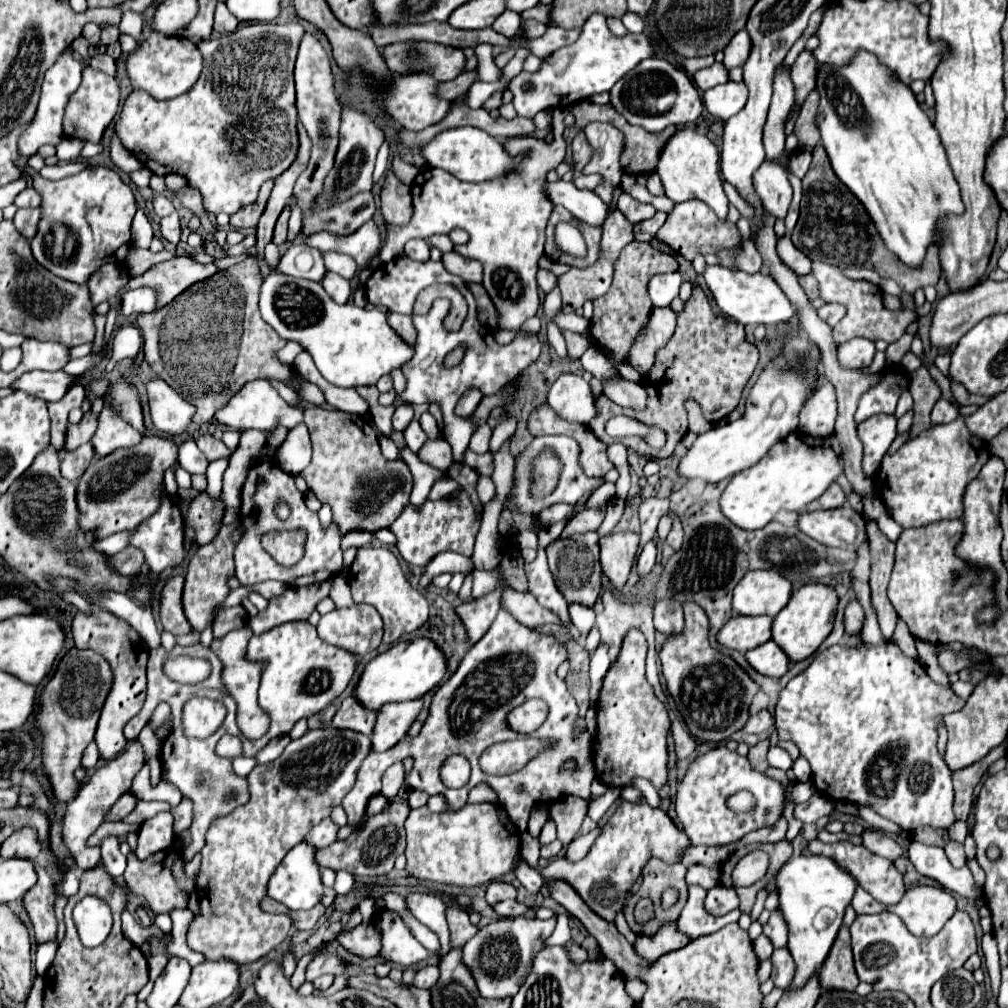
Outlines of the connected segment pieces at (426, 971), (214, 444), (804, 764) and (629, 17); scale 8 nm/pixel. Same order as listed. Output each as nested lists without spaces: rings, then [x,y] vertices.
[[[425,966],[425,968],[421,968],[421,970],[415,974],[413,986],[431,990],[431,988],[437,984],[437,980],[439,980],[439,968],[437,968],[437,966]]]
[[[209,434],[207,436],[201,436],[197,440],[197,446],[205,454],[207,460],[219,460],[219,458],[227,458],[231,454],[229,448],[221,440],[217,440],[217,438],[209,436]]]
[[[799,756],[793,762],[793,772],[795,772],[797,782],[811,782],[811,766],[809,766],[809,762],[805,758]]]
[[[627,12],[623,16],[623,22],[625,22],[625,28],[629,32],[643,32],[645,30],[645,20],[641,14],[635,14],[635,12]]]

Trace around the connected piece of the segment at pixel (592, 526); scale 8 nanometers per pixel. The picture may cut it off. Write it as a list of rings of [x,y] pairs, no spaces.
[[[605,506],[579,512],[579,514],[571,520],[571,524],[565,526],[563,538],[571,538],[571,536],[575,536],[575,534],[585,534],[585,532],[595,532],[595,530],[601,526],[603,518],[605,518]]]

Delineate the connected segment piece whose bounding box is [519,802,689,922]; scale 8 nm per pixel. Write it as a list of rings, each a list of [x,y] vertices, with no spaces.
[[[629,802],[625,810],[619,808],[611,816],[611,820],[605,824],[603,832],[591,846],[589,854],[581,862],[573,864],[573,862],[563,862],[563,858],[557,858],[547,866],[541,867],[537,864],[538,845],[540,845],[538,838],[533,838],[529,832],[521,832],[521,848],[519,848],[521,858],[529,866],[533,866],[545,880],[547,878],[565,880],[595,914],[611,922],[615,912],[625,906],[629,888],[639,878],[641,868],[649,862],[649,858],[657,854],[667,854],[667,862],[679,862],[679,854],[685,846],[689,846],[689,838],[685,838],[685,834],[681,834],[681,830],[673,826],[671,818],[663,810],[659,808],[651,810],[649,804],[635,806]]]

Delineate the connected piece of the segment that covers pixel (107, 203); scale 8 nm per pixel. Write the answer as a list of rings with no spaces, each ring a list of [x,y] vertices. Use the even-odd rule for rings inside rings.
[[[107,166],[85,168],[81,174],[57,182],[33,180],[33,188],[43,196],[43,216],[39,222],[39,232],[31,240],[33,256],[41,266],[45,266],[49,272],[57,274],[63,280],[85,284],[89,280],[89,274],[99,270],[103,264],[123,264],[127,250],[131,248],[131,220],[135,214],[135,196],[117,172]],[[53,224],[67,226],[71,232],[75,232],[75,254],[65,262],[51,256],[51,250],[55,246],[55,238],[51,234]]]

